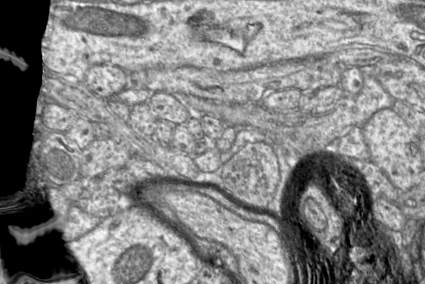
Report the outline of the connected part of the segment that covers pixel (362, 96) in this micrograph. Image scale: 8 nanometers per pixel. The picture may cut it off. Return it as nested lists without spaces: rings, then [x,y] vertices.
[[[360,67],[364,70],[364,84],[361,92],[355,96],[357,103],[357,125],[363,126],[377,111],[392,108],[395,99],[384,89],[372,73],[374,67]]]

